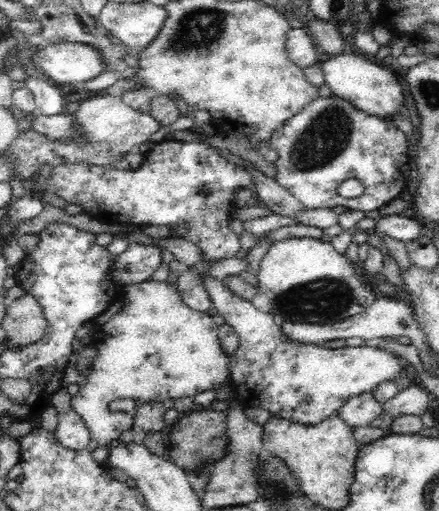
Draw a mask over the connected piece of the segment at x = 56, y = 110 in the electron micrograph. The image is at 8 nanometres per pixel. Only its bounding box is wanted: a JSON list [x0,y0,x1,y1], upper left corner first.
[24,74,65,115]

